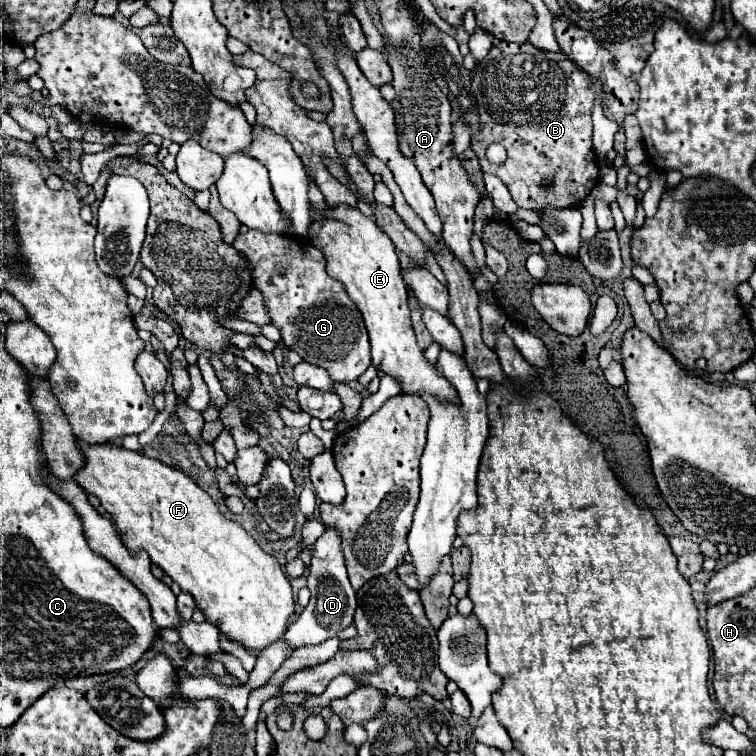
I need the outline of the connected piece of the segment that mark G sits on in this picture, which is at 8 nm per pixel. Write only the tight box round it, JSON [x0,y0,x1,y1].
[233,230,371,382]

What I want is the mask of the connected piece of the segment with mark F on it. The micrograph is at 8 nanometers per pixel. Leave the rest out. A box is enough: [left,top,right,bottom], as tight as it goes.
[75,442,295,656]

